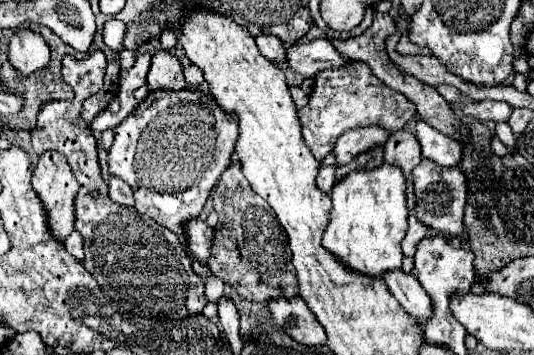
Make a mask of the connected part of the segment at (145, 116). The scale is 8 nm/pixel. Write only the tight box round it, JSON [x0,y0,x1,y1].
[108,92,168,192]

